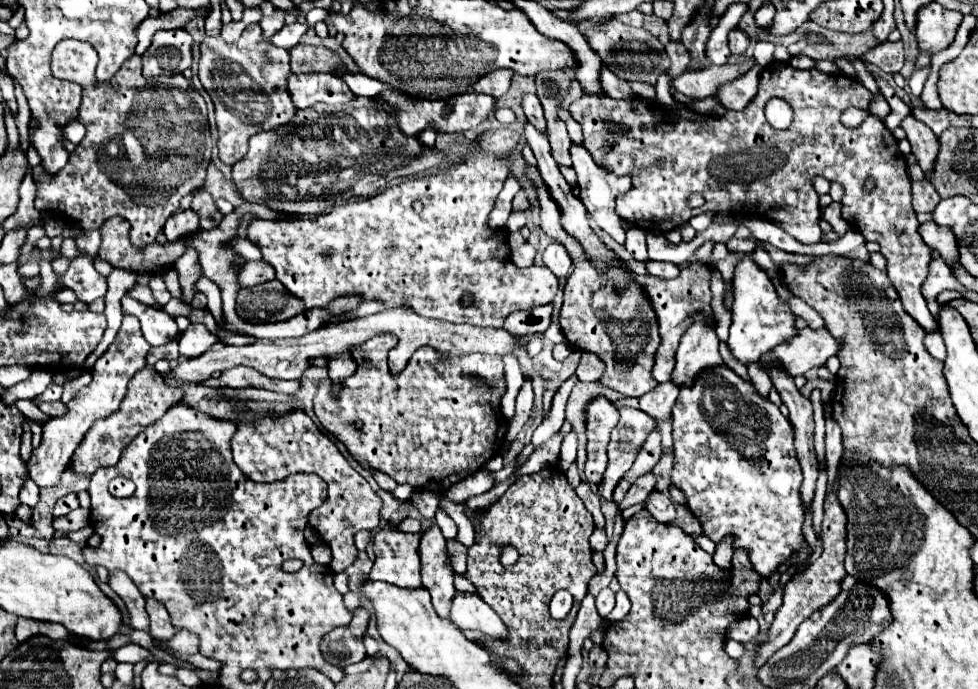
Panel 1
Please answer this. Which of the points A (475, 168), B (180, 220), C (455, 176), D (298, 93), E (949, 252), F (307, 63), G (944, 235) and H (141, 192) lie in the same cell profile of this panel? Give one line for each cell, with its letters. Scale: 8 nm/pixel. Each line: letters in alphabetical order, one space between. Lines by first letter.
A C
B
D
E G
F
H

